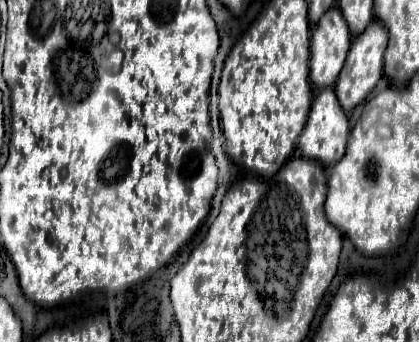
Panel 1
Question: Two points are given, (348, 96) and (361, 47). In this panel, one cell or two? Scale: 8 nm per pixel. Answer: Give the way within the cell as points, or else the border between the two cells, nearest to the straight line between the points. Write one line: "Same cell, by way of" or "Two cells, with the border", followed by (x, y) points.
Same cell, by way of (343, 96), (351, 60)

